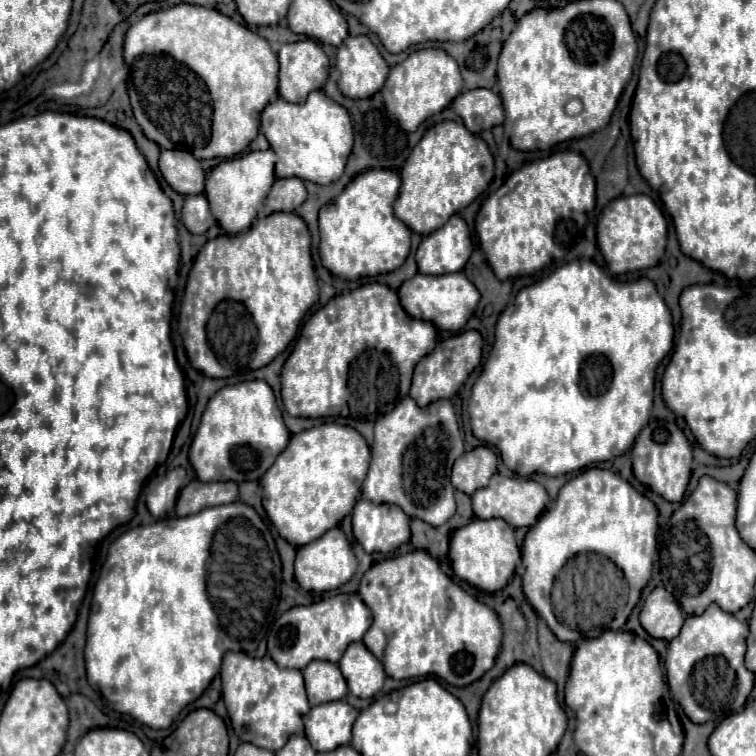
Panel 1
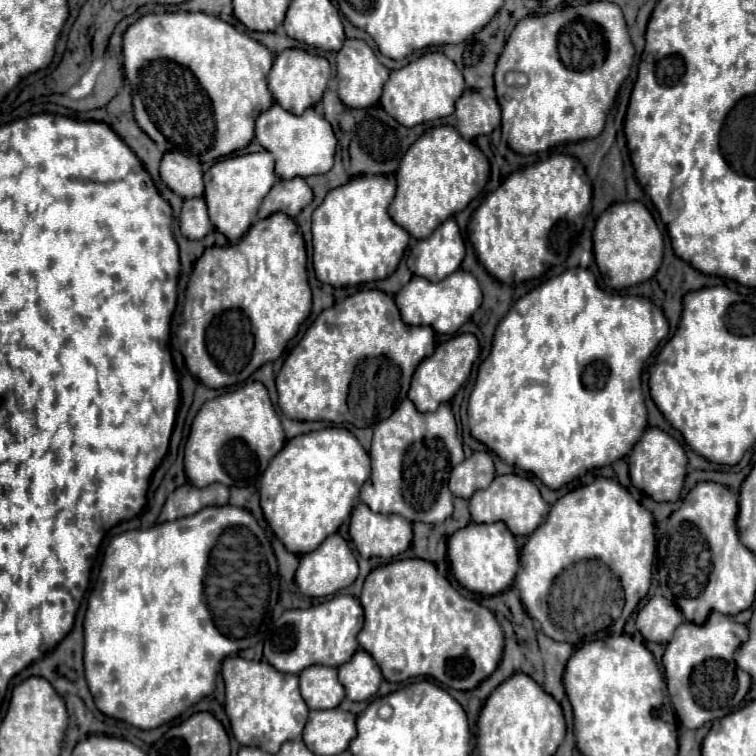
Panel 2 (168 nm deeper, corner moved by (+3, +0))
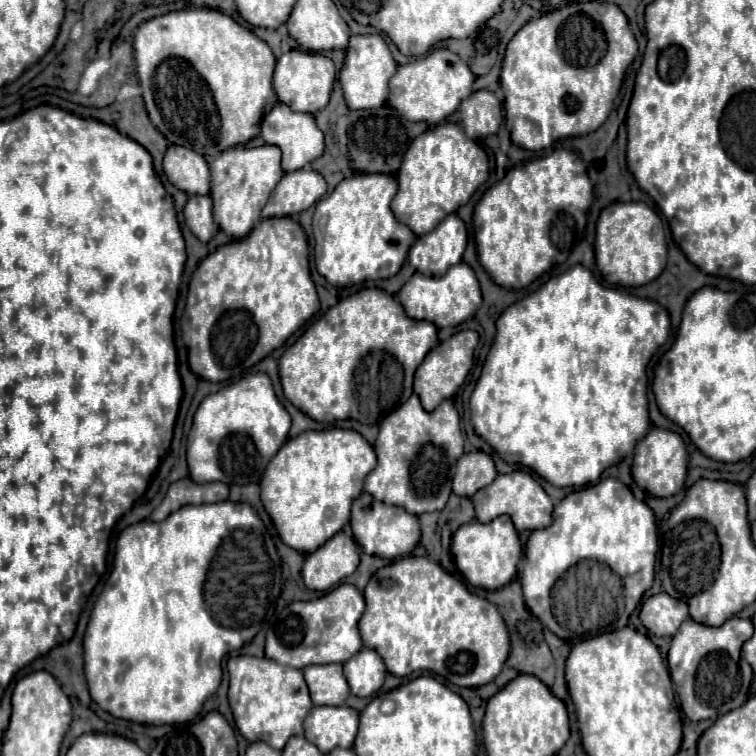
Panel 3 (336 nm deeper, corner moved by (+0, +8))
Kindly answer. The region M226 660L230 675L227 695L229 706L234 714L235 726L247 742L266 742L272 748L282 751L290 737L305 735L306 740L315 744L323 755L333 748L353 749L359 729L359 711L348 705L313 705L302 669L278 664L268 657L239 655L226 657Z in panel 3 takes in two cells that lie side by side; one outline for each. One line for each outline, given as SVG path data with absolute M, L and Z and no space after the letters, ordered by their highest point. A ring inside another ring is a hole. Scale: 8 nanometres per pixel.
M239 655L226 657L226 660L226 668L230 675L227 695L229 706L234 714L235 726L247 742L266 742L272 748L282 751L290 737L305 735L304 719L310 713L313 703L302 669L278 664L268 657Z
M313 705L304 719L305 738L316 745L320 752L330 752L333 748L353 749L359 729L359 711L348 705Z

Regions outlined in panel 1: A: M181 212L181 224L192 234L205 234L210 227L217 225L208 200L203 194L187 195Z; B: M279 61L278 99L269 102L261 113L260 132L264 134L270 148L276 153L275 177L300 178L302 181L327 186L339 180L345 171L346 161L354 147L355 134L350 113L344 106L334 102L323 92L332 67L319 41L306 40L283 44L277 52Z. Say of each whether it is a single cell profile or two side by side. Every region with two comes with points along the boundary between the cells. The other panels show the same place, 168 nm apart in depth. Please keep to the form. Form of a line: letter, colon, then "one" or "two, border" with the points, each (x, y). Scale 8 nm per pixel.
A: one
B: two, border (322, 89), (314, 90), (302, 103), (287, 101), (279, 97)

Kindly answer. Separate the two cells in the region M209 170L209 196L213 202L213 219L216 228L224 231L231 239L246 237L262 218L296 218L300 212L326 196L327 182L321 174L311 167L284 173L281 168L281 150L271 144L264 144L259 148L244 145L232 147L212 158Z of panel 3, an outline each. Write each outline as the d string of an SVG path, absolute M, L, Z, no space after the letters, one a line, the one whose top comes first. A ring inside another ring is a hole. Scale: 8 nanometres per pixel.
M271 144L259 148L244 145L221 152L209 162L211 187L209 196L213 202L213 219L216 228L221 229L231 239L241 239L261 221L261 211L267 204L270 193L284 176L281 168L281 150Z
M311 167L285 173L270 193L267 204L262 208L261 217L296 218L300 212L326 196L326 183L323 176Z

